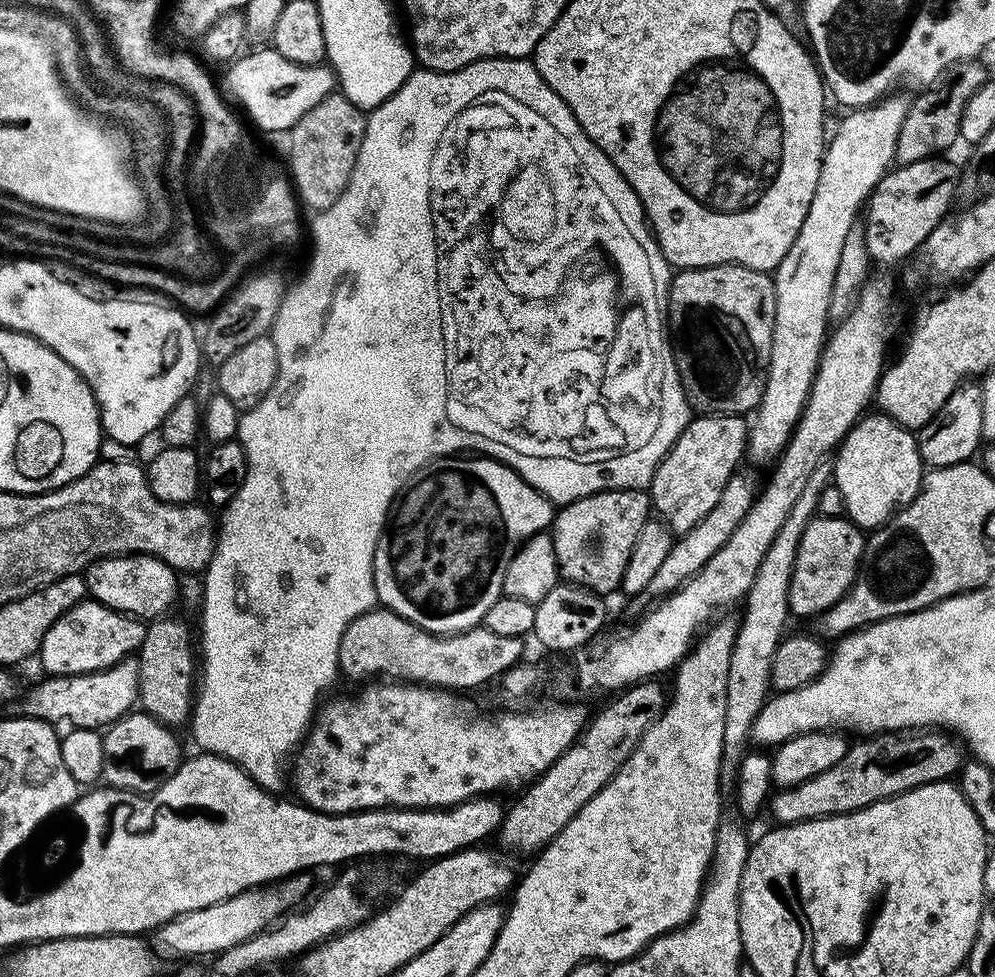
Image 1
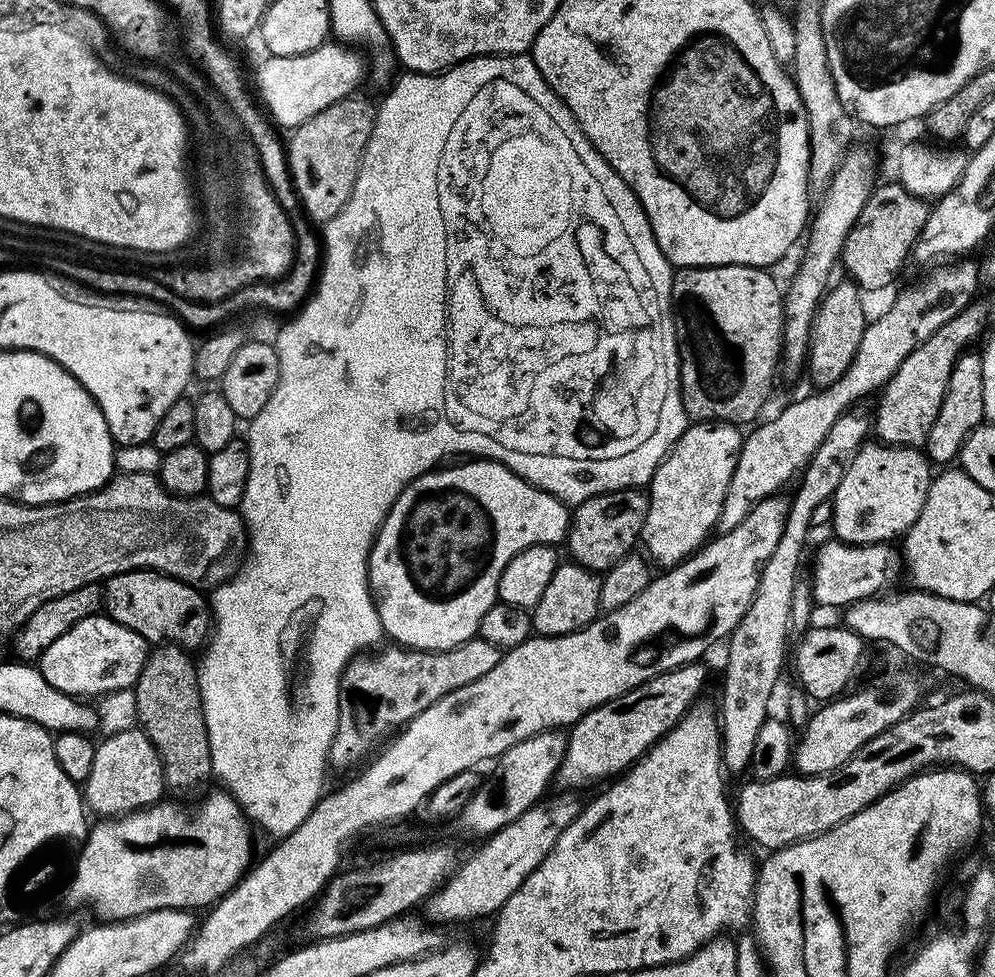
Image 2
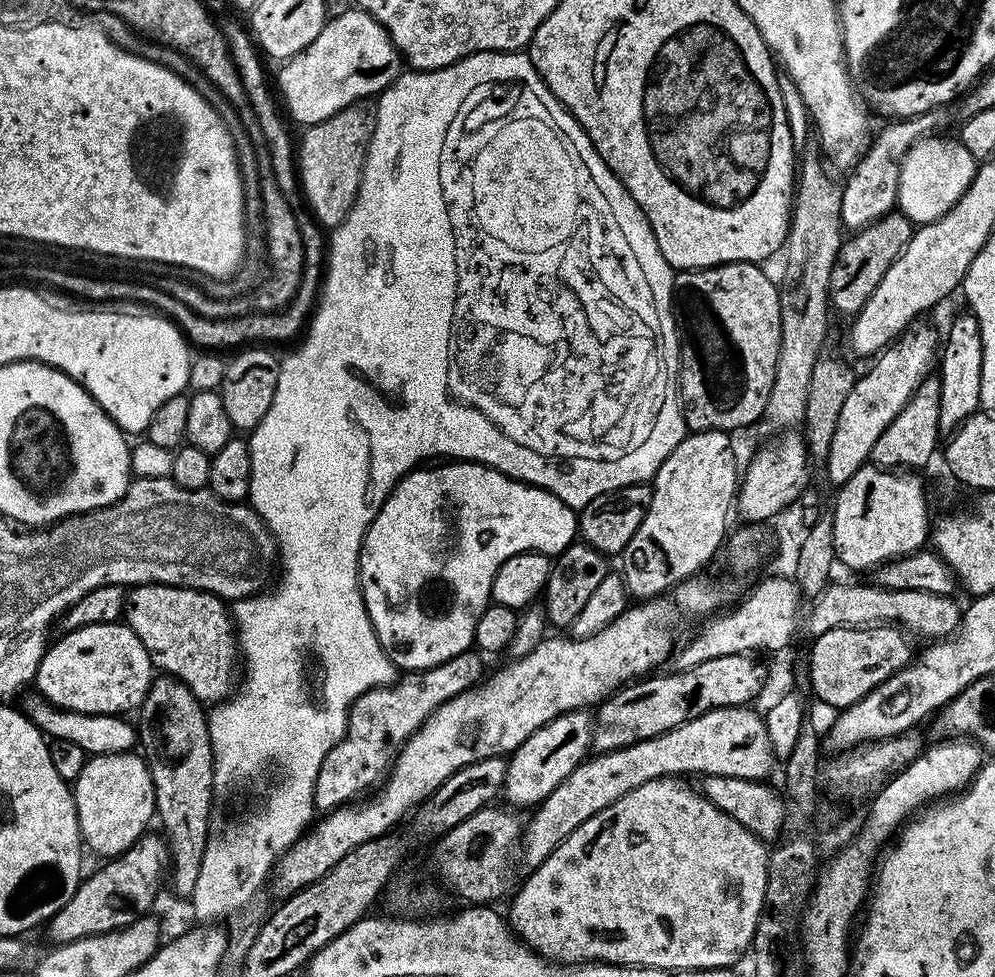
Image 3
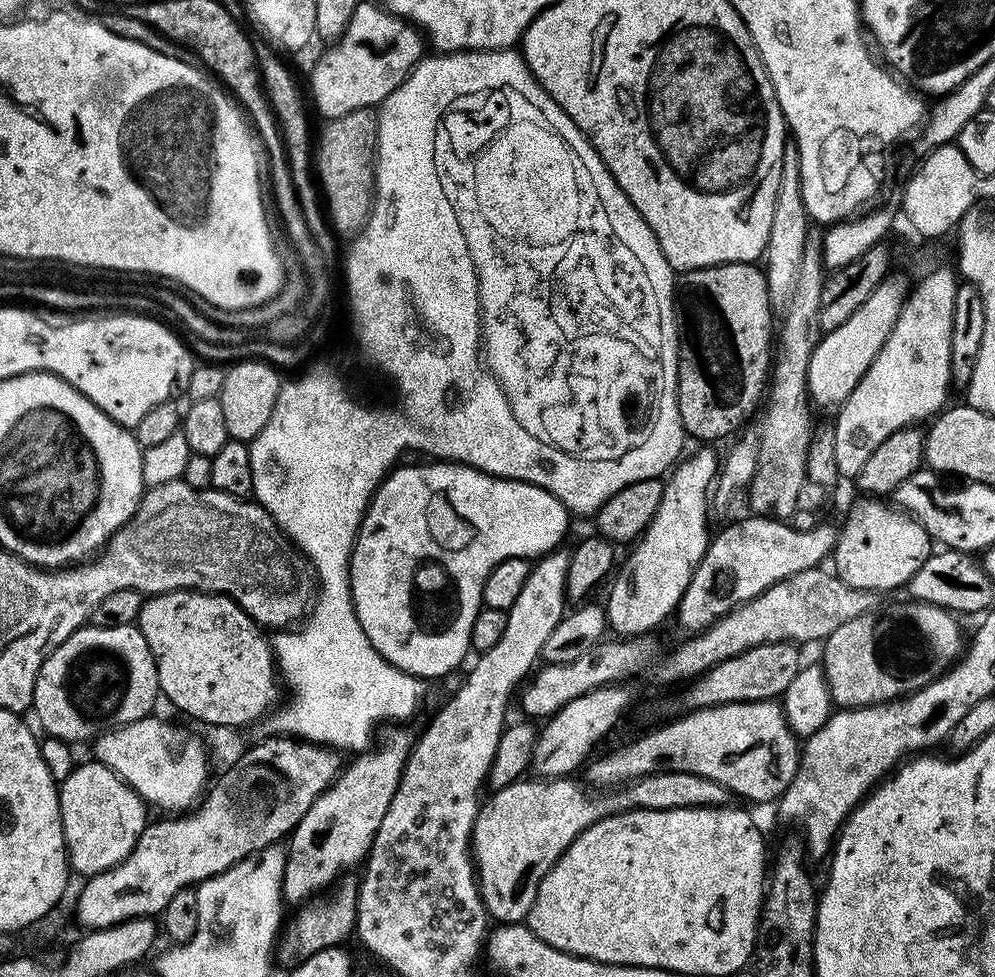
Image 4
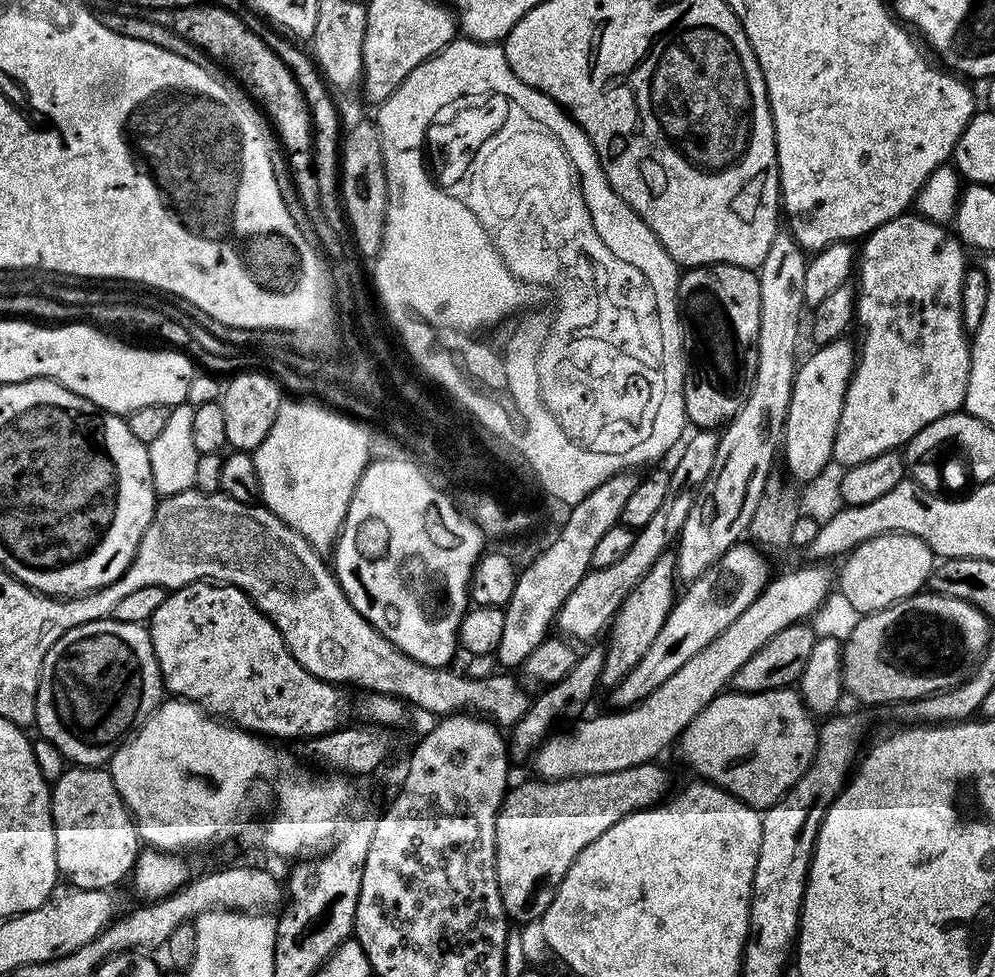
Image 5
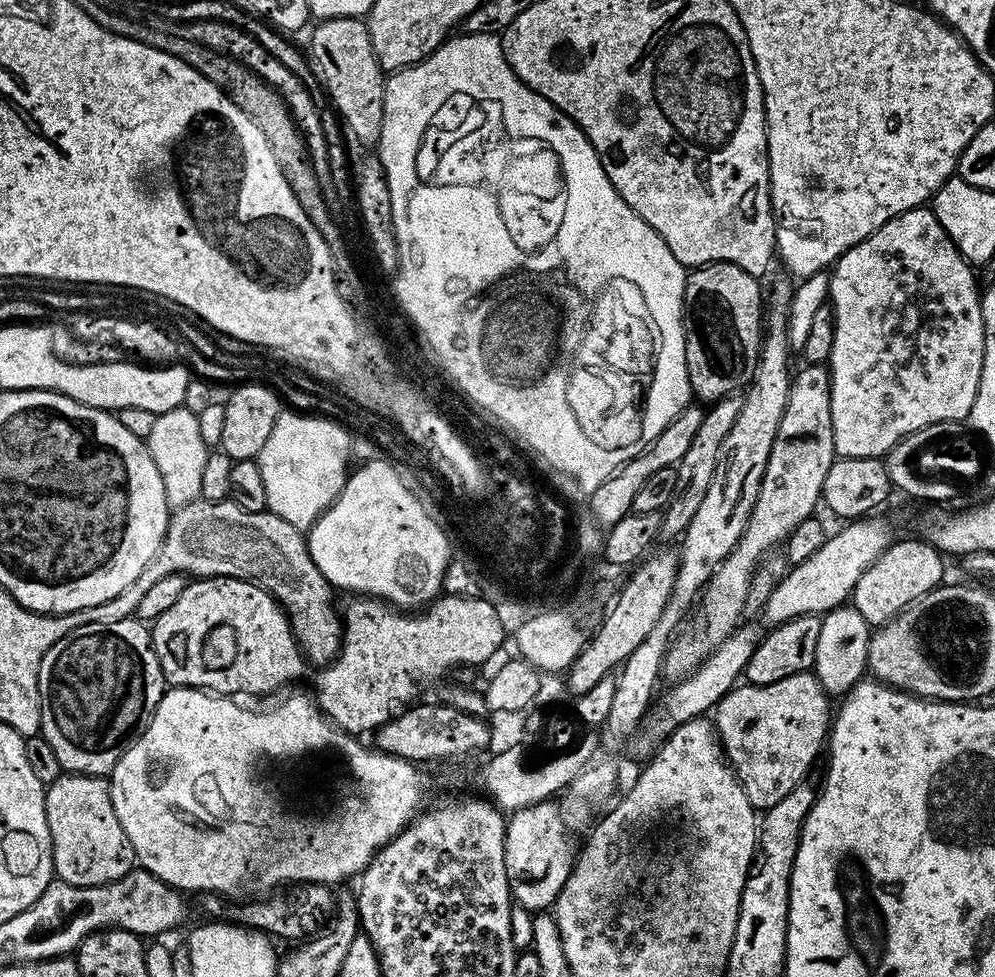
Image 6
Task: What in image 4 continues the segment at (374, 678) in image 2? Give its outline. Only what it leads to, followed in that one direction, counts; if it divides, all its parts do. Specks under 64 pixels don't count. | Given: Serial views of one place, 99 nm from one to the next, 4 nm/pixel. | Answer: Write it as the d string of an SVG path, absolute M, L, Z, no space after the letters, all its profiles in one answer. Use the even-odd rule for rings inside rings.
M385 727L383 729L385 732L381 731L378 736L380 749L377 752L365 750L353 755L351 757L353 760L349 764L347 761L341 767L340 774L332 781L332 785L320 793L320 797L310 806L310 810L306 810L298 826L292 829L286 840L286 866L282 878L284 899L289 905L303 905L311 901L317 894L323 893L320 892L323 888L331 889L347 873L344 872L347 868L354 867L356 863L359 865L367 857L376 837L378 826L382 826L382 818L386 818L386 810L390 810L390 802L394 802L394 794L400 785L408 755L412 752L414 736L411 736L404 728L407 727Z

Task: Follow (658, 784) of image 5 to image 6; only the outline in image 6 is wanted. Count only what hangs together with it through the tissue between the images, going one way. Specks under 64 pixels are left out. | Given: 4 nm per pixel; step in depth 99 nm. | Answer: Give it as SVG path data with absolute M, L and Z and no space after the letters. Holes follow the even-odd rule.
M543 800L529 808L511 813L506 823L506 878L512 899L531 914L551 909L566 886L574 863L574 848L568 841L570 829L564 823L559 803Z

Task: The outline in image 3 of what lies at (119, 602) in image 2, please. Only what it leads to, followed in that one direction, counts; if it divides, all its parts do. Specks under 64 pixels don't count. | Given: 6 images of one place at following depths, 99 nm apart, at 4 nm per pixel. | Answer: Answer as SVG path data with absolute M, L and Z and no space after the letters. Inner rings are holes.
M137 584L127 593L122 620L138 634L142 646L152 655L153 669L181 680L201 704L215 706L233 695L238 680L236 625L229 605L220 597L193 588L177 588L174 584Z

